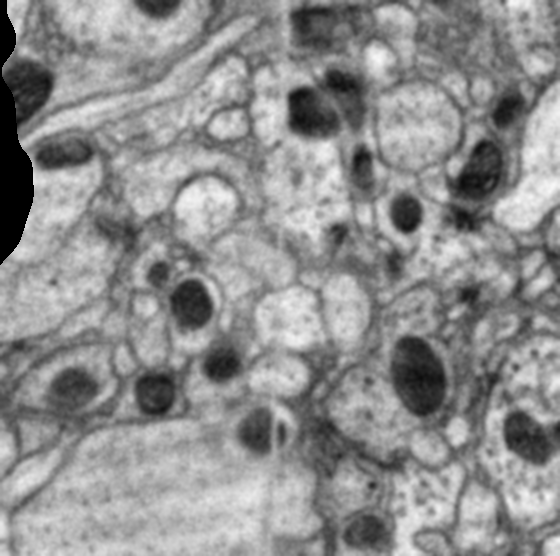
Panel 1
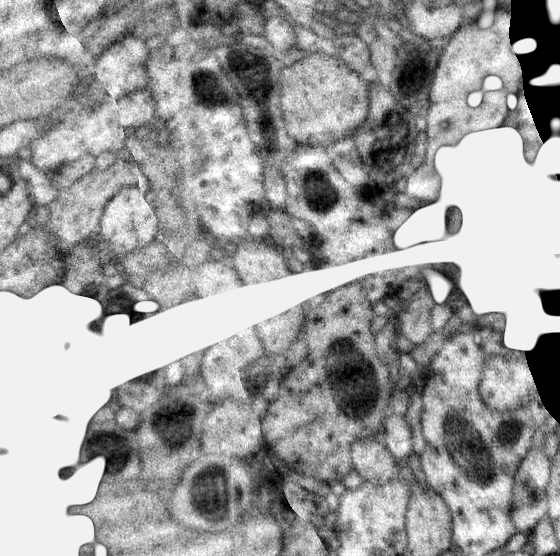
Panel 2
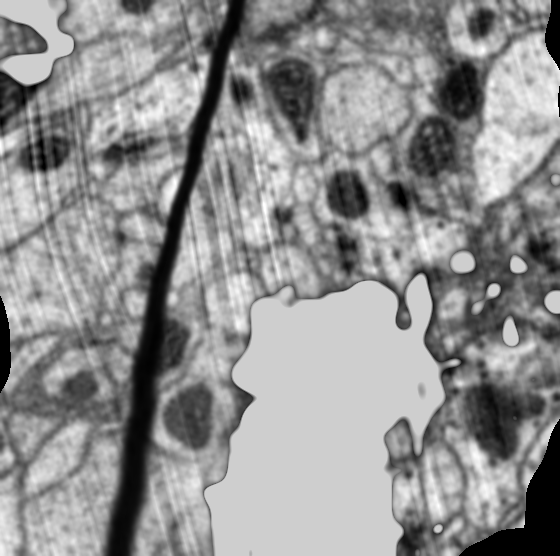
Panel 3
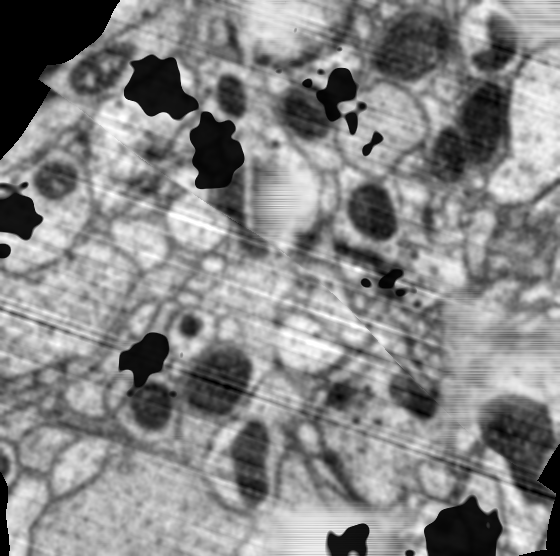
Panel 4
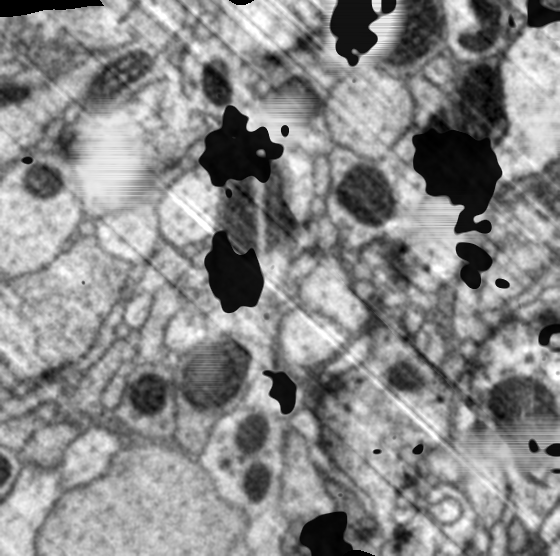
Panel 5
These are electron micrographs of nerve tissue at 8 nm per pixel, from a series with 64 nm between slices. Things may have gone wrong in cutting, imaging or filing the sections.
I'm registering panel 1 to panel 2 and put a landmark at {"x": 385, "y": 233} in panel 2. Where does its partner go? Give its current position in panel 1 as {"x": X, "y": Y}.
{"x": 467, "y": 252}

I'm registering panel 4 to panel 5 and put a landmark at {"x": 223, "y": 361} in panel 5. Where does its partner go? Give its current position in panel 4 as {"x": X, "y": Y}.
{"x": 227, "y": 366}

